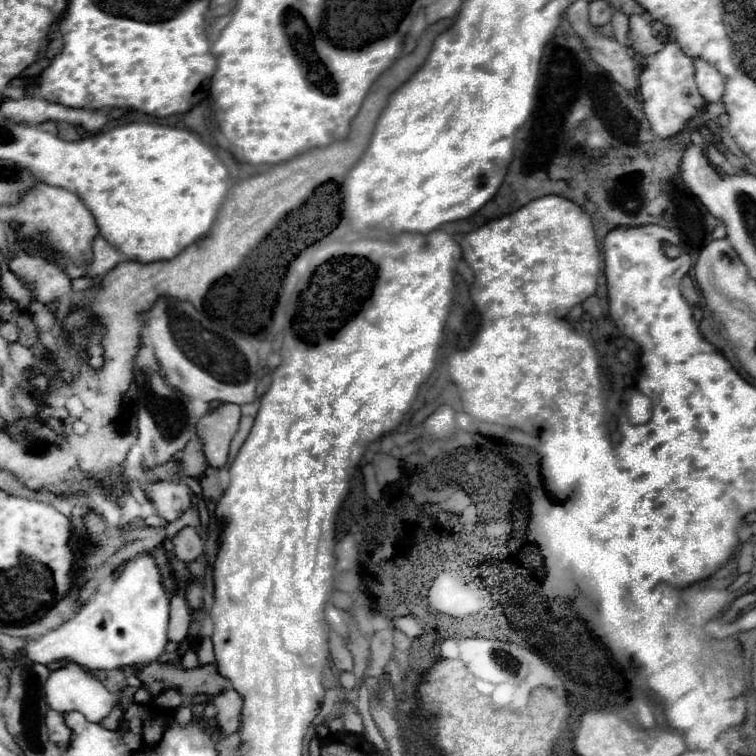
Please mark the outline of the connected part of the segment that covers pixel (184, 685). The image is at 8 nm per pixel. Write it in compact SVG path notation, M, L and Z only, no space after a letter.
M153 663L137 671L147 691L157 697L167 689L177 689L181 695L217 695L225 687L225 679L217 673L217 665L205 665L197 669L183 669L181 665Z

